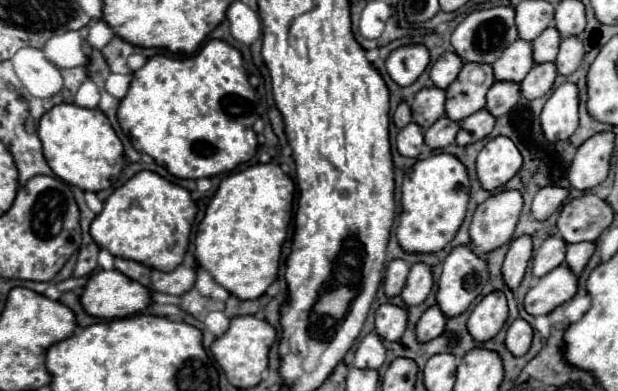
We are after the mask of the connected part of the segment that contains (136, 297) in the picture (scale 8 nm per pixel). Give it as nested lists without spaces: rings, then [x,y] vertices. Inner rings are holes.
[[[97,271],[85,285],[81,303],[85,311],[93,317],[121,319],[145,311],[153,299],[153,291],[127,279],[119,271]]]

